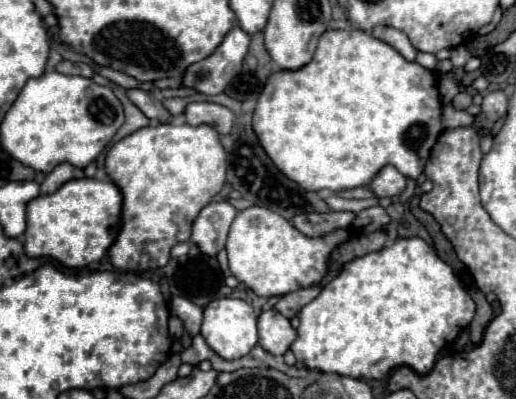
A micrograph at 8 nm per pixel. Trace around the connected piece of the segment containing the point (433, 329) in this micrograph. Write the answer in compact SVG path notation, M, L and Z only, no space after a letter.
M420 237L396 239L390 247L356 257L342 265L340 273L324 285L320 295L300 309L298 337L290 349L308 369L318 369L322 373L338 373L356 379L382 379L394 367L406 365L424 375L434 367L438 351L448 339L452 339L452 331L456 339L472 321L474 311L474 301L462 289L452 267L436 255L434 247Z

